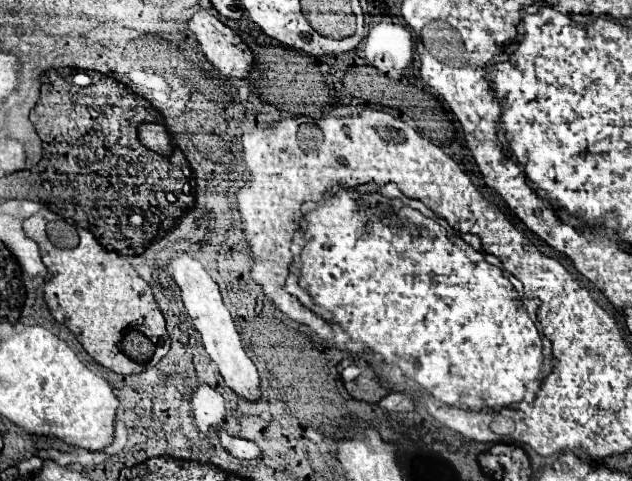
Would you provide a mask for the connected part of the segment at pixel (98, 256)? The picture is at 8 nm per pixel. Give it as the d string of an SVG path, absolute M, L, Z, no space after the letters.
M39 211L23 221L27 237L39 245L41 257L49 269L45 277L45 301L53 317L67 325L77 341L85 347L85 351L103 367L121 375L135 375L145 371L147 363L139 363L127 357L119 349L119 343L129 329L139 327L141 319L145 319L145 303L157 303L151 287L139 277L129 261L113 251L105 251L93 233L81 229L81 241L75 249L57 249L49 241L45 225L47 211Z

